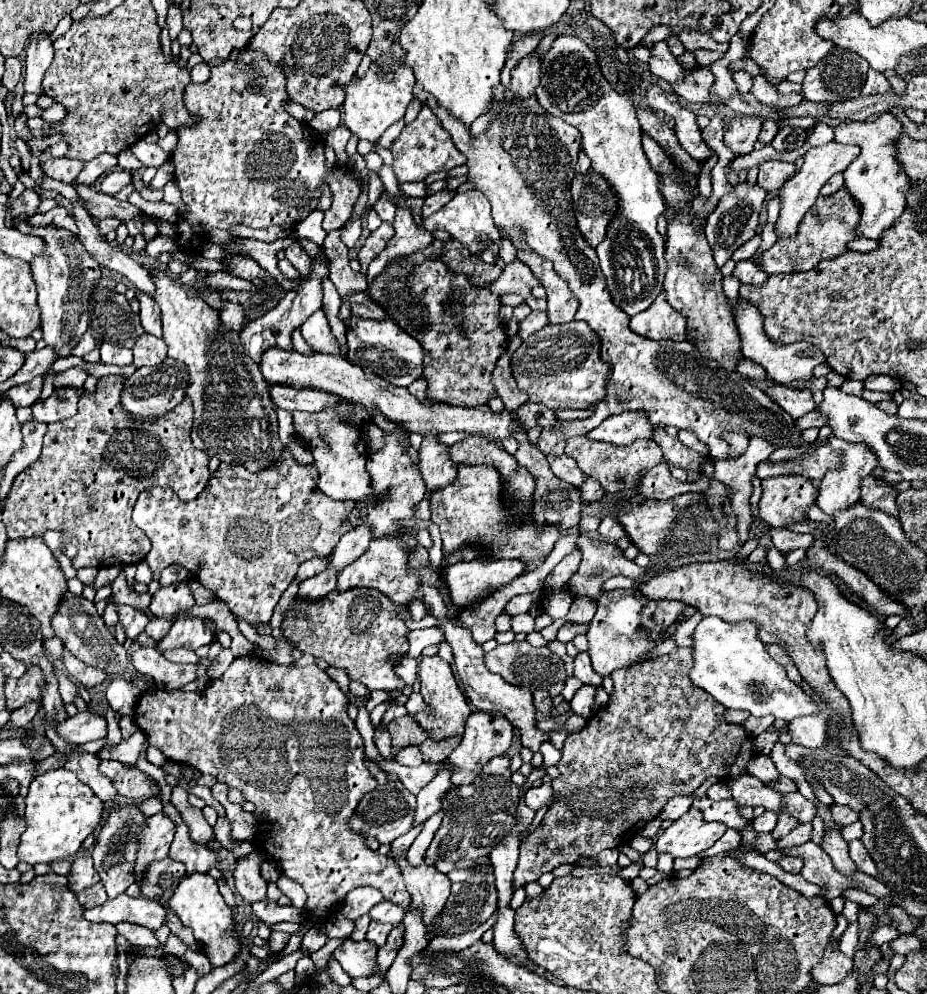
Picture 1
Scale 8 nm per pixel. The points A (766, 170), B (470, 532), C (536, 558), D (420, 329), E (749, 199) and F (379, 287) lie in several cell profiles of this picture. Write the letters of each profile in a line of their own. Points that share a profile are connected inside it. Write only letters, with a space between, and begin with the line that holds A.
A
B C
D F
E

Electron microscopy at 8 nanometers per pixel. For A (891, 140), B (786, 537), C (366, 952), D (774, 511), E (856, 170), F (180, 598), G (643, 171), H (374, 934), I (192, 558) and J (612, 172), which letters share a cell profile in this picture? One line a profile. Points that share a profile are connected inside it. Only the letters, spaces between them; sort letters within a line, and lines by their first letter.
A E
B
C
D
F
G J
H
I

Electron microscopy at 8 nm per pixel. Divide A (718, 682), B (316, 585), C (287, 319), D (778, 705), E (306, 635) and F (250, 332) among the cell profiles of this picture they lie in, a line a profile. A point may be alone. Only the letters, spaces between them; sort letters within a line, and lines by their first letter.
A D
B
C F
E

